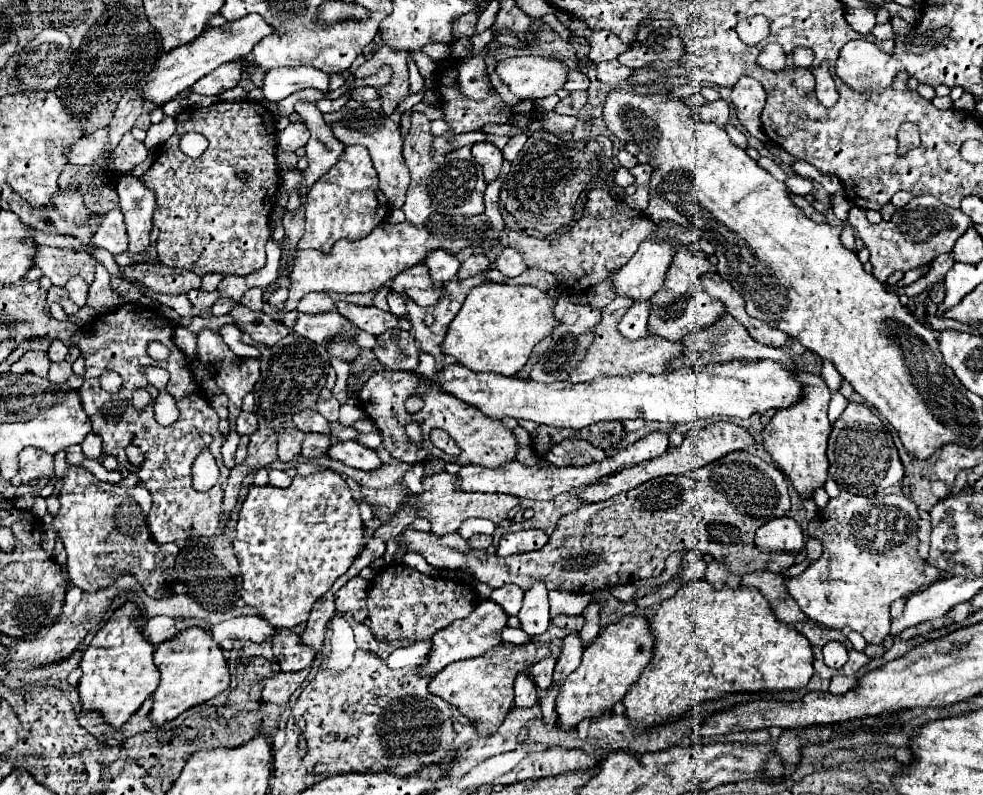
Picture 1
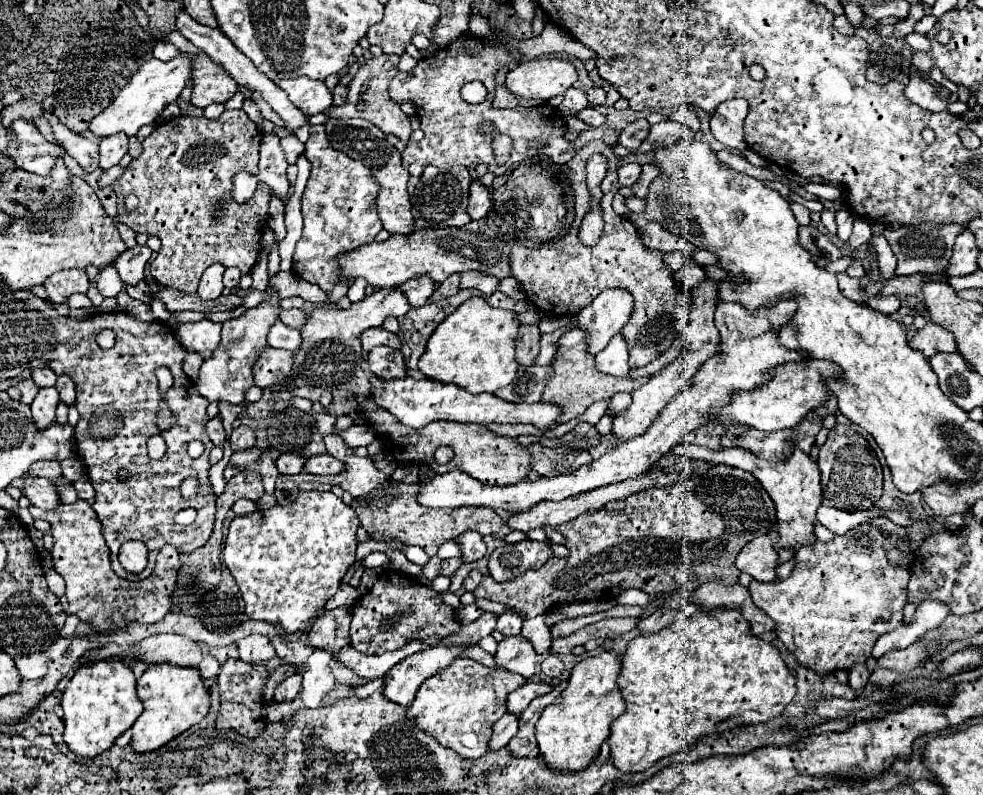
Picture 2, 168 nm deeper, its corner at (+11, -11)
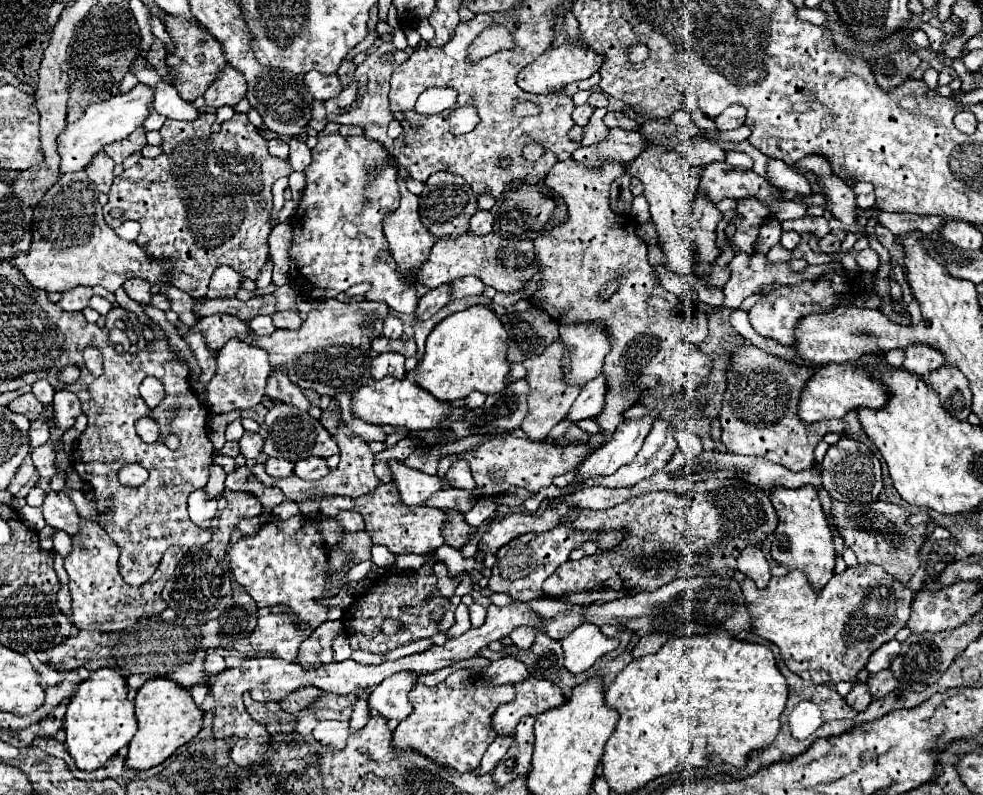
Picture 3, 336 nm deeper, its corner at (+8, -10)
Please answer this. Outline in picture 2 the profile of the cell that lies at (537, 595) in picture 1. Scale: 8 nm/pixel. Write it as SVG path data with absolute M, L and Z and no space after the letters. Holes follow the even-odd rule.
M522 634L506 636L498 644L496 662L498 662L500 668L506 668L510 672L518 672L524 678L530 678L536 672L536 652L534 652L534 646Z

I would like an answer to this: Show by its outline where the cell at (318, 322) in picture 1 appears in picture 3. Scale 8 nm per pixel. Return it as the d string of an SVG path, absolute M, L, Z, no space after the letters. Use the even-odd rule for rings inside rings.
M265 315L255 317L253 321L249 321L249 329L251 329L253 333L257 333L257 335L271 335L271 333L275 331L271 317L265 317Z

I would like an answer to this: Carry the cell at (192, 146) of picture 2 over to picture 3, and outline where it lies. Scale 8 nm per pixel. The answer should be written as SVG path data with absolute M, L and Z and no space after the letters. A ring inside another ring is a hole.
M203 113L195 121L167 119L161 127L163 153L157 159L141 157L137 165L115 177L109 191L109 203L103 207L103 217L113 229L129 219L139 221L141 231L135 239L137 245L149 251L151 257L165 259L173 271L173 285L195 299L207 295L209 279L221 265L233 267L251 281L259 279L261 269L269 259L267 237L271 233L269 217L273 209L271 185L293 173L293 167L289 167L287 161L269 155L267 139L249 123L247 115L235 113L229 121L221 123L217 133L211 131L213 123L215 115L211 113Z

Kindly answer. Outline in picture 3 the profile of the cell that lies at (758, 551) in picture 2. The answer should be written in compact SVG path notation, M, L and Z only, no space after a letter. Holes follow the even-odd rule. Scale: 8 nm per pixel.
M753 545L745 547L745 551L741 551L741 555L737 557L737 569L743 575L751 577L759 589L763 589L771 579L769 561L765 559L763 551L759 547L753 547Z

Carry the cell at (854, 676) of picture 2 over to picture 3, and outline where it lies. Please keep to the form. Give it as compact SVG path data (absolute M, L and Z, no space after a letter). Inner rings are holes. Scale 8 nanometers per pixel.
M855 683L853 689L847 693L845 701L855 709L855 711L865 711L871 703L871 697L869 697L869 691L867 691L867 685L861 685L861 683Z

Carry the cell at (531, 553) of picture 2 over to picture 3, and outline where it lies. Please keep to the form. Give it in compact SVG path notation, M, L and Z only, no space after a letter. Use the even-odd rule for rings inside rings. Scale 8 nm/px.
M557 525L545 533L525 533L509 541L497 551L497 563L493 567L493 575L489 579L489 589L493 593L507 593L513 601L533 601L545 597L543 593L543 581L553 575L553 571L569 559L569 553L573 549L579 549L585 541L595 541L599 549L611 551L615 549L627 531L577 531L573 527Z

